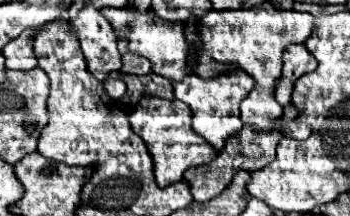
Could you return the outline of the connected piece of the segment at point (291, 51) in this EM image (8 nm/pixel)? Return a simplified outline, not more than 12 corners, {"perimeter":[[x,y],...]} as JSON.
{"perimeter":[[289,45],[275,99],[287,107],[293,85],[317,69],[305,45]]}

